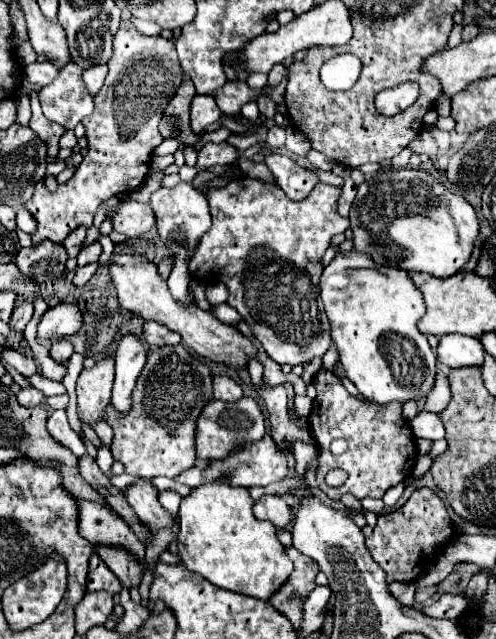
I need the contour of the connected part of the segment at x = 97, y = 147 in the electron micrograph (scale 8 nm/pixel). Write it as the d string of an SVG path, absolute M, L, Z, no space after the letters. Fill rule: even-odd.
M125 18L121 22L121 28L117 30L117 34L113 36L113 56L107 62L107 66L109 66L109 74L105 78L101 92L95 96L95 110L91 116L87 116L87 120L81 122L87 130L85 138L89 142L83 162L79 164L75 174L65 184L57 186L55 192L49 192L45 188L45 184L39 182L35 186L33 198L29 202L25 202L25 208L37 218L37 224L39 224L37 232L33 234L33 244L37 244L43 238L49 238L51 242L61 244L73 228L77 228L77 226L89 228L93 224L93 216L95 216L95 210L99 208L99 204L103 204L111 196L117 196L123 192L133 192L141 186L141 182L145 180L147 170L149 170L151 152L155 150L155 146L159 146L163 142L157 126L161 122L163 110L169 104L171 96L175 96L177 88L183 84L183 70L181 70L181 64L179 64L179 58L175 52L175 44L161 36L141 34L135 28L135 24L129 18Z

